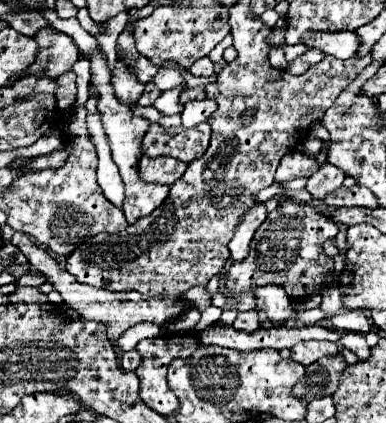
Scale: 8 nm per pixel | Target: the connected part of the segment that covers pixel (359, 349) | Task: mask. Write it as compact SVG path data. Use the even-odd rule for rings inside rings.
M343 333L339 339L339 345L353 351L359 361L365 361L369 357L369 345L363 333Z

